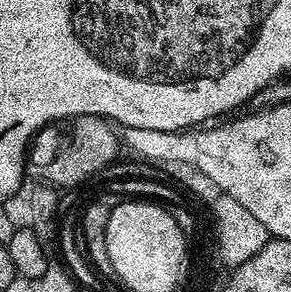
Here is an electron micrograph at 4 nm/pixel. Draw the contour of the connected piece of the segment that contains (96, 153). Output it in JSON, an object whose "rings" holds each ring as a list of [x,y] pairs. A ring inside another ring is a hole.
{"rings":[[[74,116],[62,120],[53,120],[51,124],[40,129],[28,145],[26,172],[29,177],[37,176],[37,181],[53,185],[57,189],[72,188],[83,180],[88,180],[96,171],[107,169],[108,165],[117,163],[119,152],[122,152],[122,140],[117,129],[106,122],[102,116]]]}

